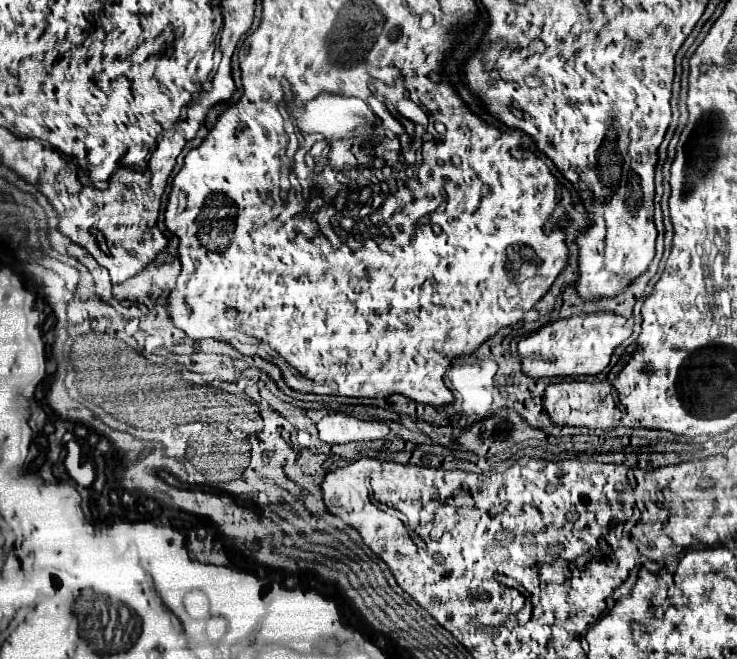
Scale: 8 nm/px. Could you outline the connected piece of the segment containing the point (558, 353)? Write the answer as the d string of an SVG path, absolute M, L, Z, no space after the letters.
M580 313L568 319L558 319L518 341L522 369L532 379L598 375L608 367L614 349L630 335L630 321L616 313Z

